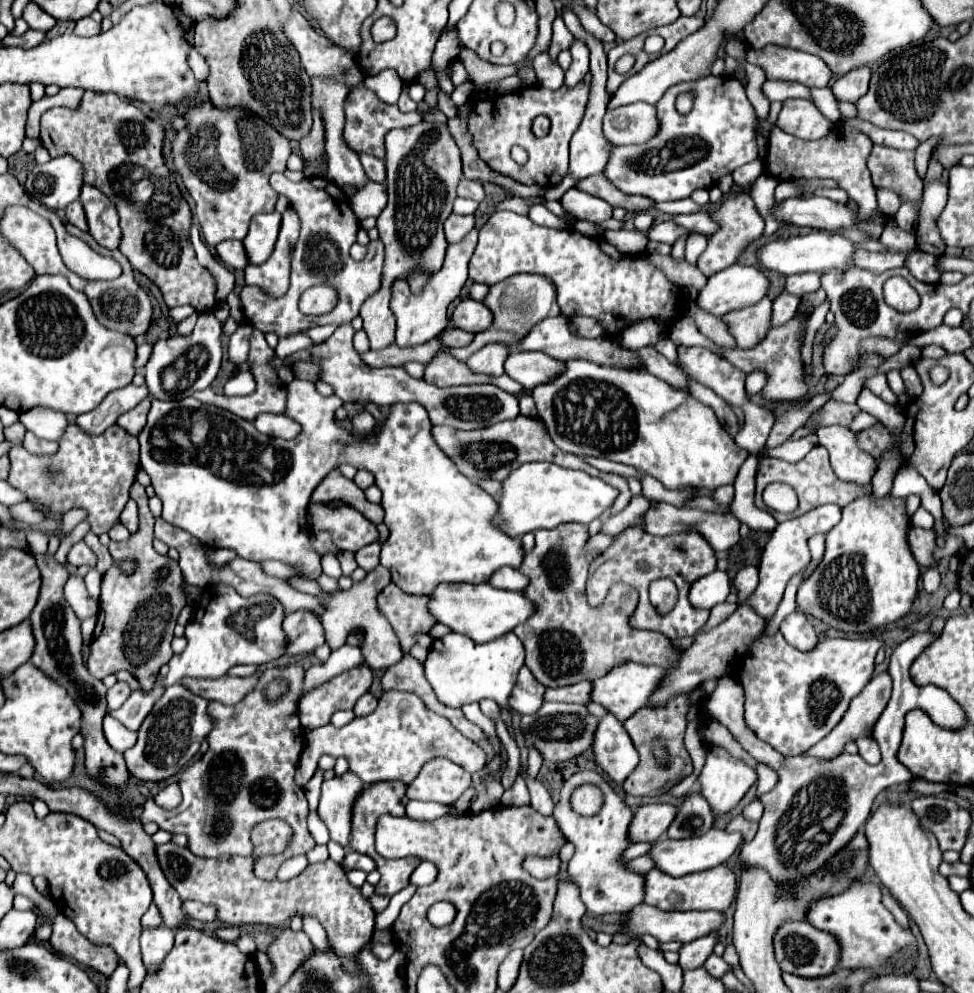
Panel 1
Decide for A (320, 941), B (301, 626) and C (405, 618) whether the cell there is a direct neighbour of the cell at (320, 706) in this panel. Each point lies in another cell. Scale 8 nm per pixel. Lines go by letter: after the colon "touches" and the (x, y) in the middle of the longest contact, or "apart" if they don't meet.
A: apart
B: apart
C: apart

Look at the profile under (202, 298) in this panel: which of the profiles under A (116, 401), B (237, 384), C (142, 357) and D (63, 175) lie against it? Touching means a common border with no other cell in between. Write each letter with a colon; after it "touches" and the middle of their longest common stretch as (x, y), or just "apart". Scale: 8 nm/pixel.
A: apart
B: apart
C: apart
D: touches (77, 162)

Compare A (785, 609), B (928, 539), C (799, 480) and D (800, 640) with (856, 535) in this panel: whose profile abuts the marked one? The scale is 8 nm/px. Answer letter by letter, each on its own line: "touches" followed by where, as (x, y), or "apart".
A: touches (796, 594)
B: touches (910, 550)
C: touches (855, 499)
D: touches (804, 613)

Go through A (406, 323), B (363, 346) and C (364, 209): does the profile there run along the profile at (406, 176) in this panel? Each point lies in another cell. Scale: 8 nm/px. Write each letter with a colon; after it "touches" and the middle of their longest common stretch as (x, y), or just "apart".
A: touches (391, 309)
B: touches (367, 338)
C: touches (386, 199)

